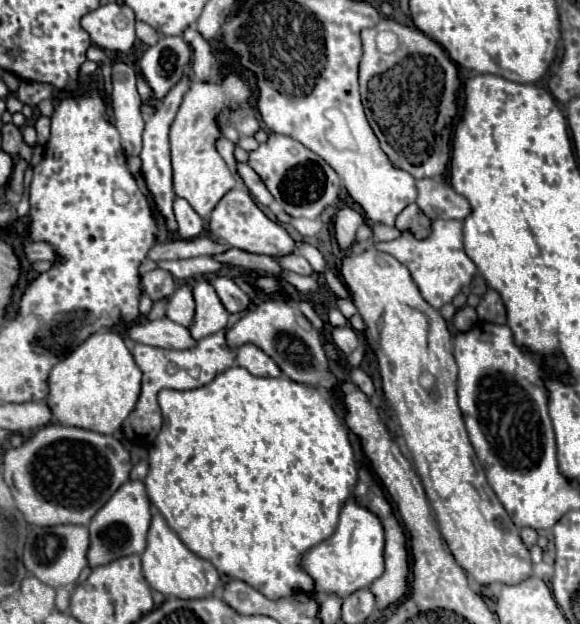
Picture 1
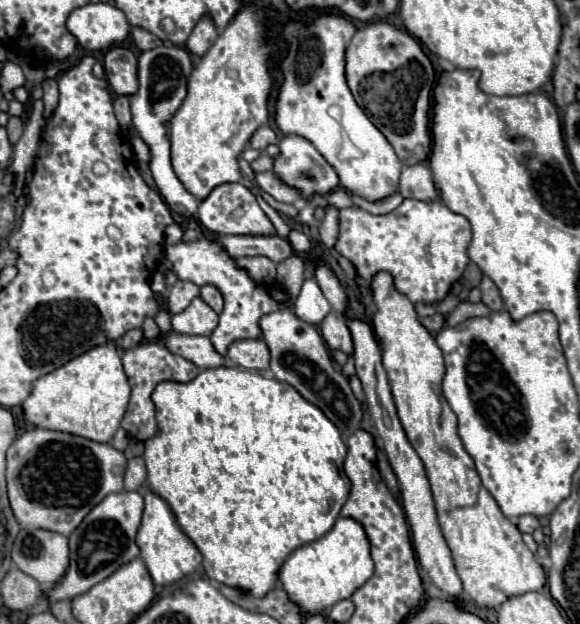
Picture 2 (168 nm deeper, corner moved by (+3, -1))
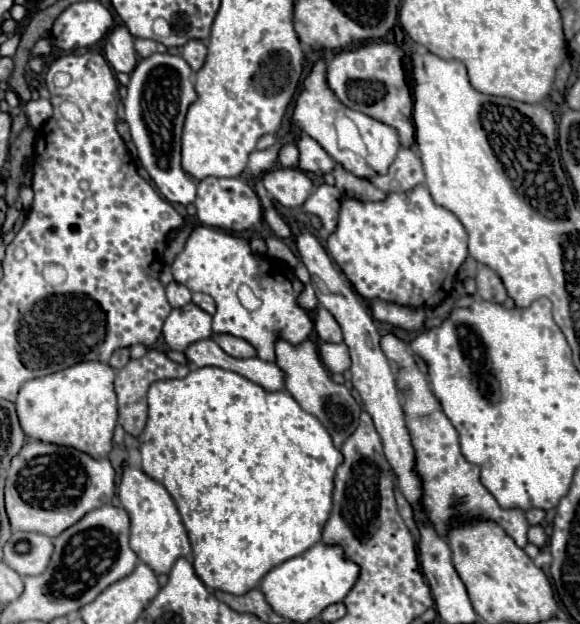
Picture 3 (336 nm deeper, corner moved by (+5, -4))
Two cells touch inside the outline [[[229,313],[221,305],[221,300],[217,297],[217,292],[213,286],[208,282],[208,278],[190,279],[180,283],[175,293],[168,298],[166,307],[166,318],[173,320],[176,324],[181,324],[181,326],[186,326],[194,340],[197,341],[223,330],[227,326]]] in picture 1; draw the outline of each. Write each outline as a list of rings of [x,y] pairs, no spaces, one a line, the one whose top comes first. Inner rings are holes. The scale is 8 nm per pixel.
[[[208,278],[196,280],[193,287],[193,299],[195,301],[195,317],[188,330],[194,340],[199,341],[227,326],[230,312],[227,312],[221,305],[221,300],[208,282]]]
[[[195,279],[180,283],[175,293],[168,298],[166,318],[176,324],[186,326],[189,329],[195,317],[195,301],[193,299],[193,287]]]

